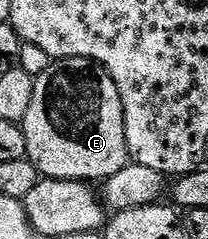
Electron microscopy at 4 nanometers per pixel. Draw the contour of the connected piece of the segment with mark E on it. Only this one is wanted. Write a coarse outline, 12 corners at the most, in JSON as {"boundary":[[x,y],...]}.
{"boundary":[[93,60],[37,76],[22,127],[50,180],[130,162],[118,86]]}

